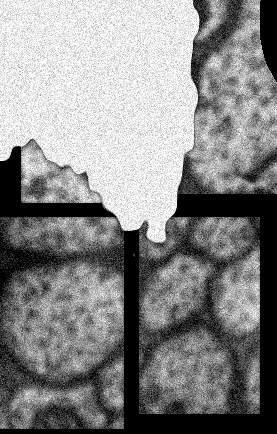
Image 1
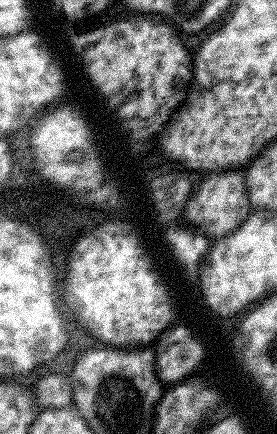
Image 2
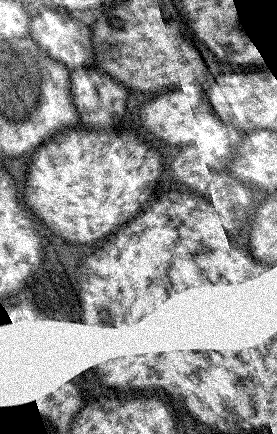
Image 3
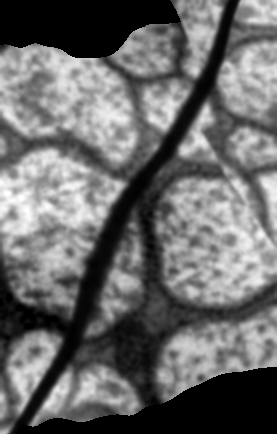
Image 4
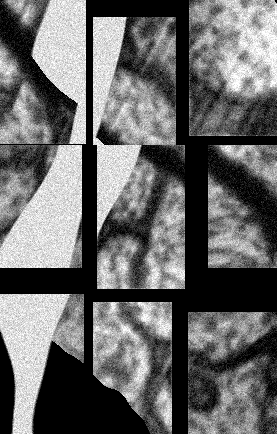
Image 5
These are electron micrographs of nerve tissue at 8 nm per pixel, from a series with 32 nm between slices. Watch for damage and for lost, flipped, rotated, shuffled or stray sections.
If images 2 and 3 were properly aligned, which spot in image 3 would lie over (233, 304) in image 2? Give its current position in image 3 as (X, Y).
(232, 80)

